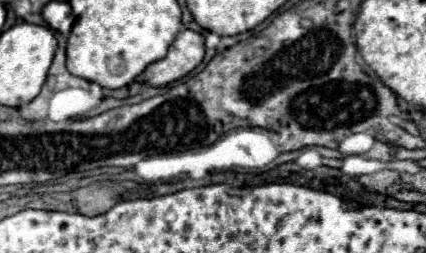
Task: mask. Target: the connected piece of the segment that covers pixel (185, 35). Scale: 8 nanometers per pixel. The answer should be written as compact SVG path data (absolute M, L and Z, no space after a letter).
M183 30L171 44L169 54L159 62L149 64L137 76L137 82L145 82L151 86L167 86L189 74L193 68L197 68L203 56L205 56L203 36L195 30Z

